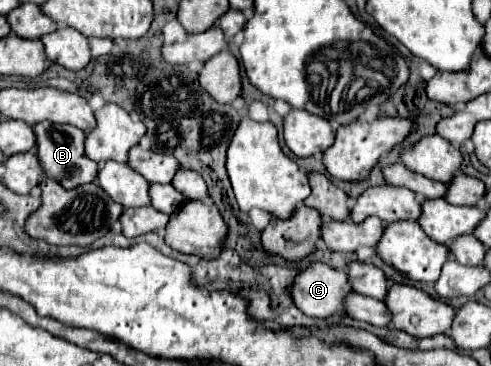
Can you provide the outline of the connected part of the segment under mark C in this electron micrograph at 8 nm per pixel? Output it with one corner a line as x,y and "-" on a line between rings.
313,262
307,270
297,274
293,300
295,306
311,318
347,316
343,302
351,292
345,270
333,270
327,264

